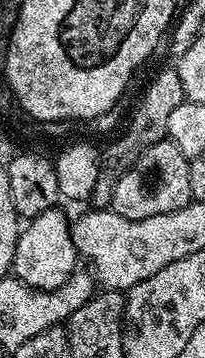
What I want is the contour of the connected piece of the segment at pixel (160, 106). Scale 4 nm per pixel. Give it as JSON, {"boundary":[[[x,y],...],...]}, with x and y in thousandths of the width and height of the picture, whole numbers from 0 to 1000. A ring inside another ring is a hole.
{"boundary":[[[854,193],[785,198],[727,232],[727,246],[688,265],[610,369],[502,422],[502,464],[483,506],[463,506],[463,528],[444,547],[444,567],[459,581],[512,584],[551,564],[551,531],[571,514],[571,494],[649,464],[654,450],[698,430],[737,405],[790,397],[815,380],[815,338],[854,307],[854,293],[902,285],[893,235],[873,226],[873,204]]]}

